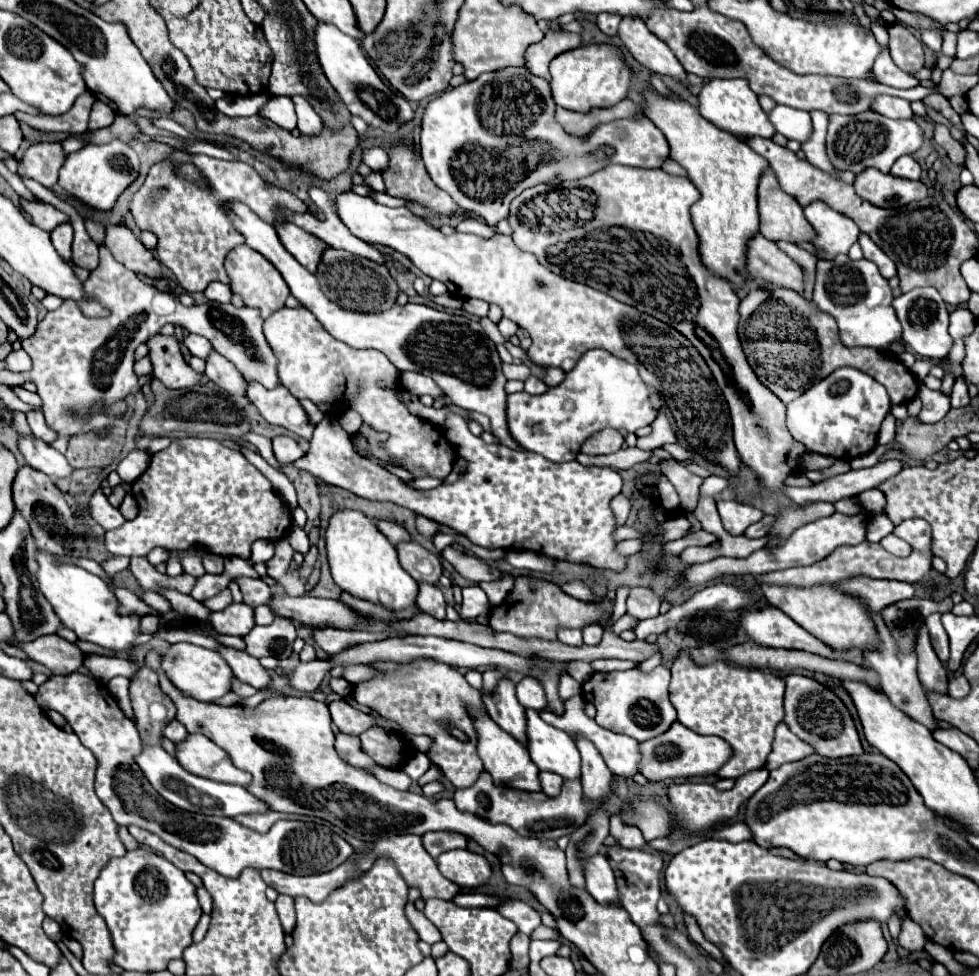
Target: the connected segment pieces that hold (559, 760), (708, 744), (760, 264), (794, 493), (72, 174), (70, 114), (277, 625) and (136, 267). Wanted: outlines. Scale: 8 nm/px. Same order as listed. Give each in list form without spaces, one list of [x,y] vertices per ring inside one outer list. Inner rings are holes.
[[[526,710],[528,718],[528,752],[540,770],[556,772],[564,780],[580,778],[580,752],[574,740],[546,724],[536,710]]]
[[[680,722],[672,724],[668,732],[656,736],[648,742],[640,744],[644,754],[640,772],[648,780],[676,780],[676,778],[698,778],[698,776],[714,776],[730,758],[732,746],[718,736],[700,736],[690,728],[684,728]]]
[[[754,236],[748,244],[748,272],[768,282],[804,292],[804,270],[786,252],[764,236]]]
[[[882,460],[874,464],[872,468],[860,468],[850,470],[846,474],[838,474],[834,478],[828,478],[820,484],[812,484],[810,488],[788,488],[786,496],[794,504],[806,504],[806,502],[836,502],[840,498],[852,498],[858,496],[864,490],[876,488],[884,480],[894,478],[904,468],[902,460]]]
[[[108,142],[108,144],[86,144],[78,152],[72,152],[66,156],[62,168],[60,168],[60,178],[58,184],[74,198],[82,200],[84,204],[100,210],[110,210],[116,202],[116,198],[122,194],[122,190],[136,180],[138,176],[138,156],[136,152],[124,144],[124,142]]]
[[[86,90],[84,94],[80,94],[74,102],[74,106],[60,116],[30,116],[30,114],[22,114],[20,120],[38,128],[38,130],[48,130],[48,132],[66,132],[66,134],[78,134],[78,132],[86,132],[88,130],[88,116],[90,116],[90,108],[94,104],[94,96]]]
[[[276,618],[268,626],[254,626],[246,636],[246,652],[254,658],[278,658],[284,660],[290,656],[292,642],[296,640],[296,628],[288,618]]]
[[[108,224],[106,226],[106,248],[112,252],[112,256],[122,262],[126,268],[132,268],[134,272],[146,274],[150,278],[160,278],[160,262],[154,258],[150,250],[144,248],[144,244],[132,234],[132,230],[124,224]]]

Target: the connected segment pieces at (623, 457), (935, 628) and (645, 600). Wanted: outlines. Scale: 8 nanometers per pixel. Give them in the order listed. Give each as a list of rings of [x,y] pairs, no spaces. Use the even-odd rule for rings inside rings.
[[[626,448],[626,450],[618,450],[614,454],[608,454],[608,456],[588,456],[588,454],[582,454],[576,456],[576,460],[580,464],[586,464],[586,466],[610,466],[610,468],[630,468],[638,462],[644,462],[646,458],[650,456],[650,452],[644,452],[640,448]]]
[[[938,612],[928,616],[926,626],[928,626],[928,634],[930,634],[930,640],[932,640],[932,648],[936,650],[936,656],[940,658],[942,664],[946,664],[948,658],[950,658],[950,650],[948,650],[948,634],[946,634],[946,630],[942,626],[940,616],[942,614],[938,614]]]
[[[632,588],[626,606],[630,616],[634,616],[636,620],[644,620],[660,614],[660,602],[660,596],[656,596],[650,588]]]

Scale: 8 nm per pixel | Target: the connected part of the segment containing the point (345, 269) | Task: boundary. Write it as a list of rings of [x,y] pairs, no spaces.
[[[336,248],[324,250],[324,256],[320,258],[320,268],[316,270],[316,278],[328,300],[342,304],[342,308],[354,312],[368,312],[368,314],[386,312],[396,304],[400,292],[396,280],[392,278],[390,270],[384,264],[376,264],[364,256],[356,256],[352,252]]]

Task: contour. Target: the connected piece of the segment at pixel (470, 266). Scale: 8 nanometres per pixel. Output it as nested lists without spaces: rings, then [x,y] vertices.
[[[354,192],[340,194],[336,198],[336,208],[340,220],[360,240],[406,254],[416,268],[444,282],[452,294],[480,298],[500,306],[506,318],[528,330],[532,338],[528,358],[532,362],[568,372],[586,350],[604,348],[616,358],[636,364],[642,380],[664,396],[682,444],[708,462],[726,468],[730,474],[740,472],[740,458],[732,440],[730,410],[722,390],[700,352],[696,352],[686,336],[674,332],[674,328],[600,290],[552,274],[534,254],[522,252],[512,242],[512,236],[494,234],[492,238],[482,238],[462,232],[444,236],[408,208],[388,208]]]

